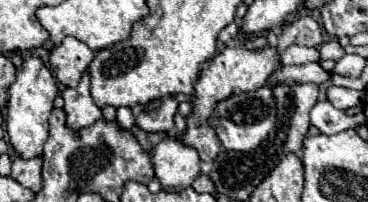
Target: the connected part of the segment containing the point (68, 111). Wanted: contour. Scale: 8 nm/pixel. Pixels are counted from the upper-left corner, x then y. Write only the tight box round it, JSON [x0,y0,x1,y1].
[63,71,103,133]

